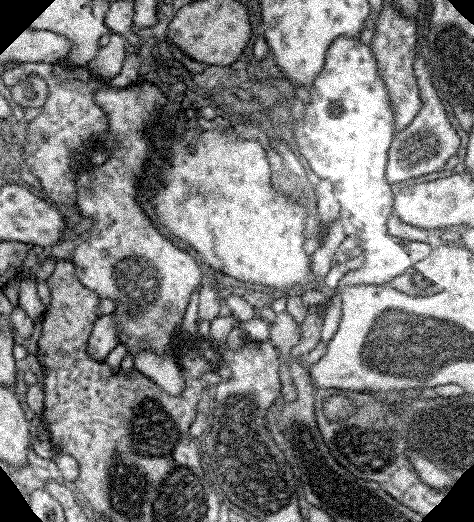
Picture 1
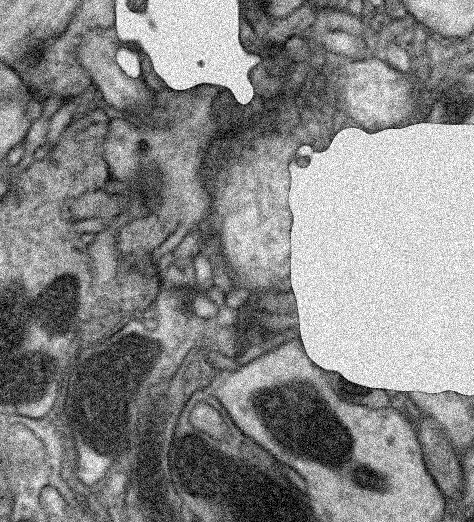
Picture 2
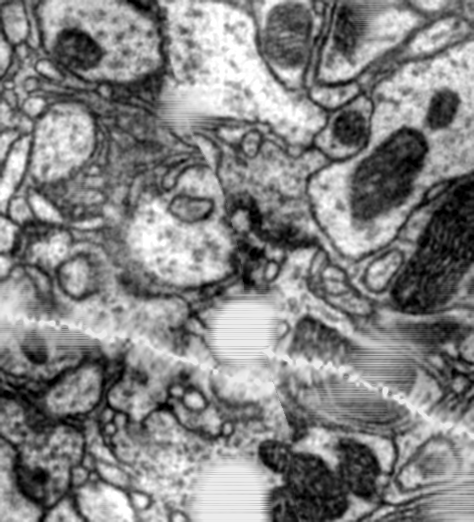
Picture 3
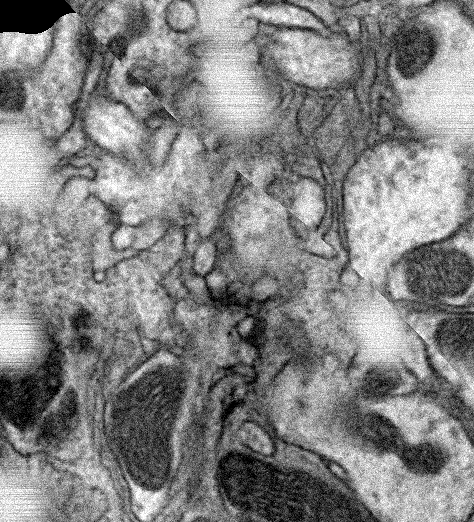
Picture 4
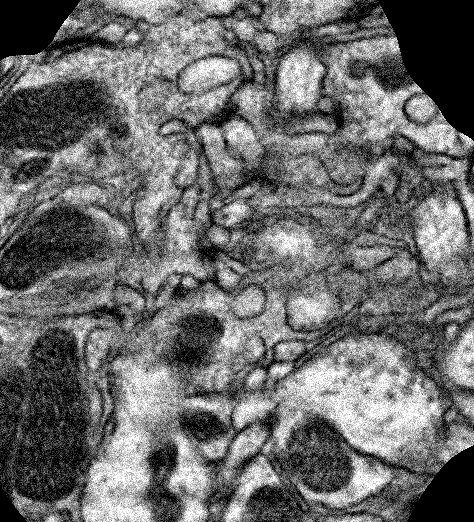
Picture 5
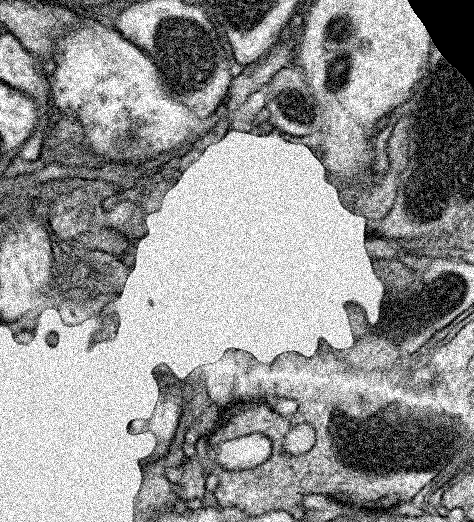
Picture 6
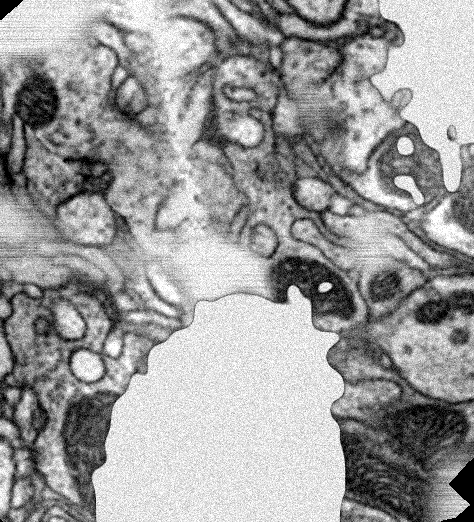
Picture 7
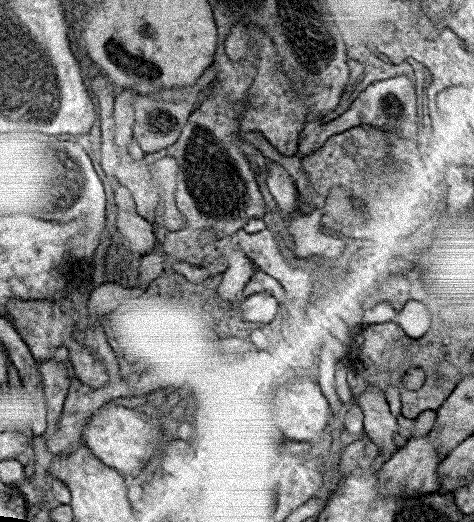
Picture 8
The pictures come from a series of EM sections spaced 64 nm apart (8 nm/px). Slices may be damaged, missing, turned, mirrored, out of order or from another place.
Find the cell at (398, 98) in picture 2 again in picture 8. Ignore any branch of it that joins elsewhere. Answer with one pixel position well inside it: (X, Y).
(124, 439)

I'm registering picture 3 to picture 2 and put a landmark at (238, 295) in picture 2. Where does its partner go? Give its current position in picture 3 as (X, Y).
(255, 240)

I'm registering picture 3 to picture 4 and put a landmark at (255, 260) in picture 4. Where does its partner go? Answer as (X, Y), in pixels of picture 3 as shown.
(219, 264)

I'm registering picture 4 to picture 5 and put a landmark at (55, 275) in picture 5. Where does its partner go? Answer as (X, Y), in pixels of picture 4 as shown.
(173, 439)

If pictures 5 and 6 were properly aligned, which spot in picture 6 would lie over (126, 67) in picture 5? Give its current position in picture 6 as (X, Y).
(319, 474)

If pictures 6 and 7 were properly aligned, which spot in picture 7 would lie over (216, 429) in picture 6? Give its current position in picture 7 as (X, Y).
(81, 283)

